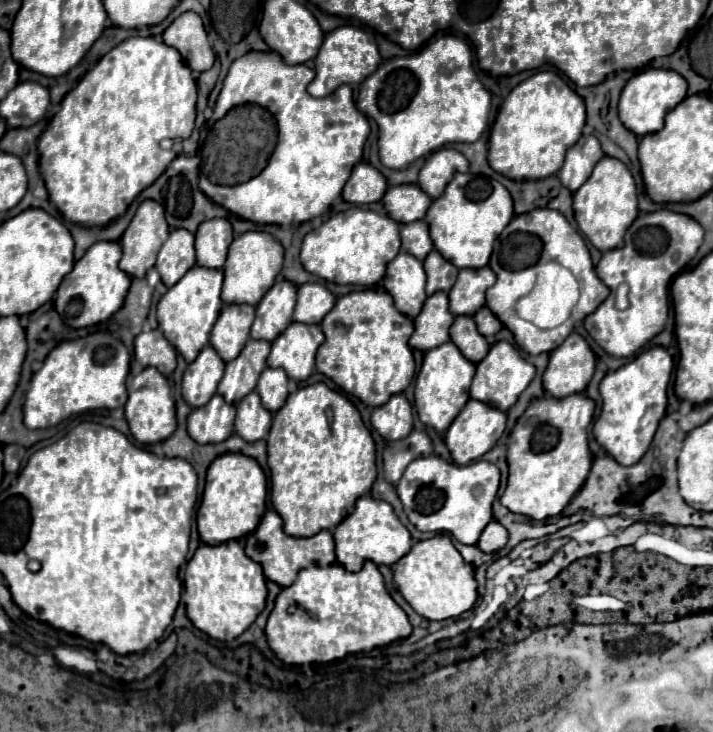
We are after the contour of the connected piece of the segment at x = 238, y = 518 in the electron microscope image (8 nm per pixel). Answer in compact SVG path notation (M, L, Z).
M225 452L217 456L207 470L205 490L197 510L197 530L201 540L205 544L221 544L251 534L265 512L265 498L267 478L255 458L241 452Z

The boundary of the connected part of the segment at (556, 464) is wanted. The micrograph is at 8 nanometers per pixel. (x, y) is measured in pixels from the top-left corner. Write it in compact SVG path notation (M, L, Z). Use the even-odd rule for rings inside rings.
M569 394L565 398L541 396L531 400L509 434L509 482L501 496L505 508L533 520L545 520L557 516L571 502L591 470L587 426L593 420L593 410L595 402L585 394Z

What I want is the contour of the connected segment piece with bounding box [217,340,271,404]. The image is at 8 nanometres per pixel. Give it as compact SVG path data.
M249 340L241 354L225 364L225 374L219 382L217 392L229 402L237 404L247 392L251 392L265 368L271 344L267 340Z

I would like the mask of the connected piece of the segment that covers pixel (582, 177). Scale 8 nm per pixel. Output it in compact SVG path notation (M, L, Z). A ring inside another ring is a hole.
M593 134L581 136L577 140L577 144L567 150L565 164L557 172L557 178L561 180L563 186L567 186L571 192L575 192L579 186L583 186L587 182L587 178L593 172L593 166L603 156L605 154L601 150L601 144L599 144L599 140Z

